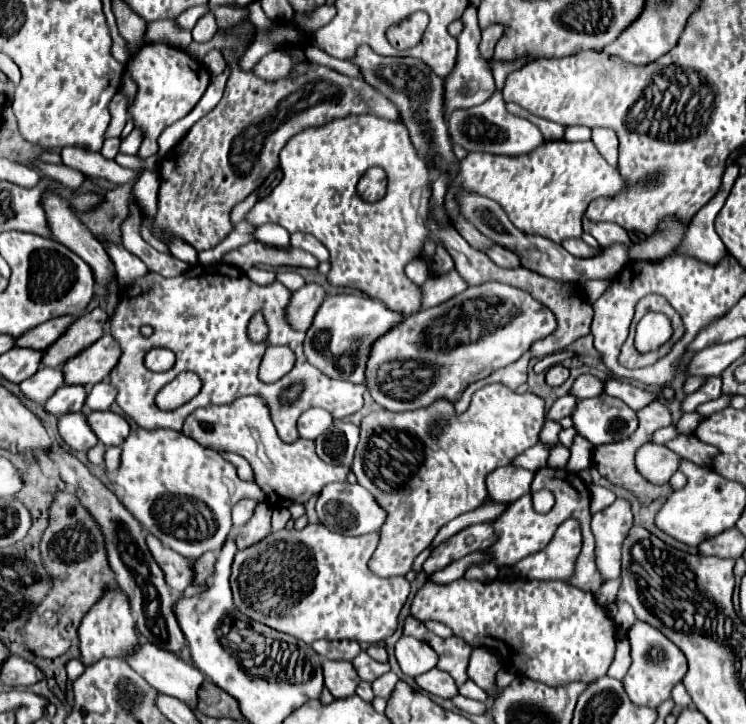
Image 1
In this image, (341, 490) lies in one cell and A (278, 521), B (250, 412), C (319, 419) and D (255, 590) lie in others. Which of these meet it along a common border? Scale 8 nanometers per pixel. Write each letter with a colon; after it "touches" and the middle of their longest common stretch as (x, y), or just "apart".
A: apart
B: touches (330, 483)
C: apart
D: touches (345, 535)

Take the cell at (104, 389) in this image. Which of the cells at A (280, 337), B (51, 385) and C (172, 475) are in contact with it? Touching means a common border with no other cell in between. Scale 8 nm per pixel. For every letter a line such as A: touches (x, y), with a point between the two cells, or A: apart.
A: touches (116, 388)
B: apart
C: apart

